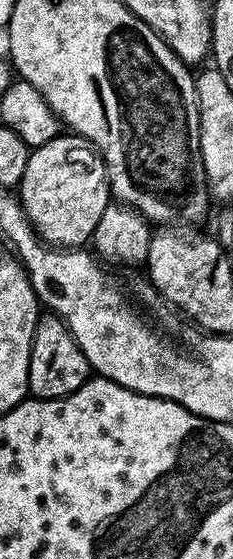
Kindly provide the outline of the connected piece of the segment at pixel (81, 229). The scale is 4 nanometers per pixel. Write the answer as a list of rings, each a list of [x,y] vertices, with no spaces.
[[[61,134],[46,142],[46,146],[29,151],[26,174],[22,174],[18,185],[18,199],[43,243],[57,248],[80,248],[91,241],[98,218],[102,218],[102,210],[110,202],[108,169],[99,152],[83,136]]]

